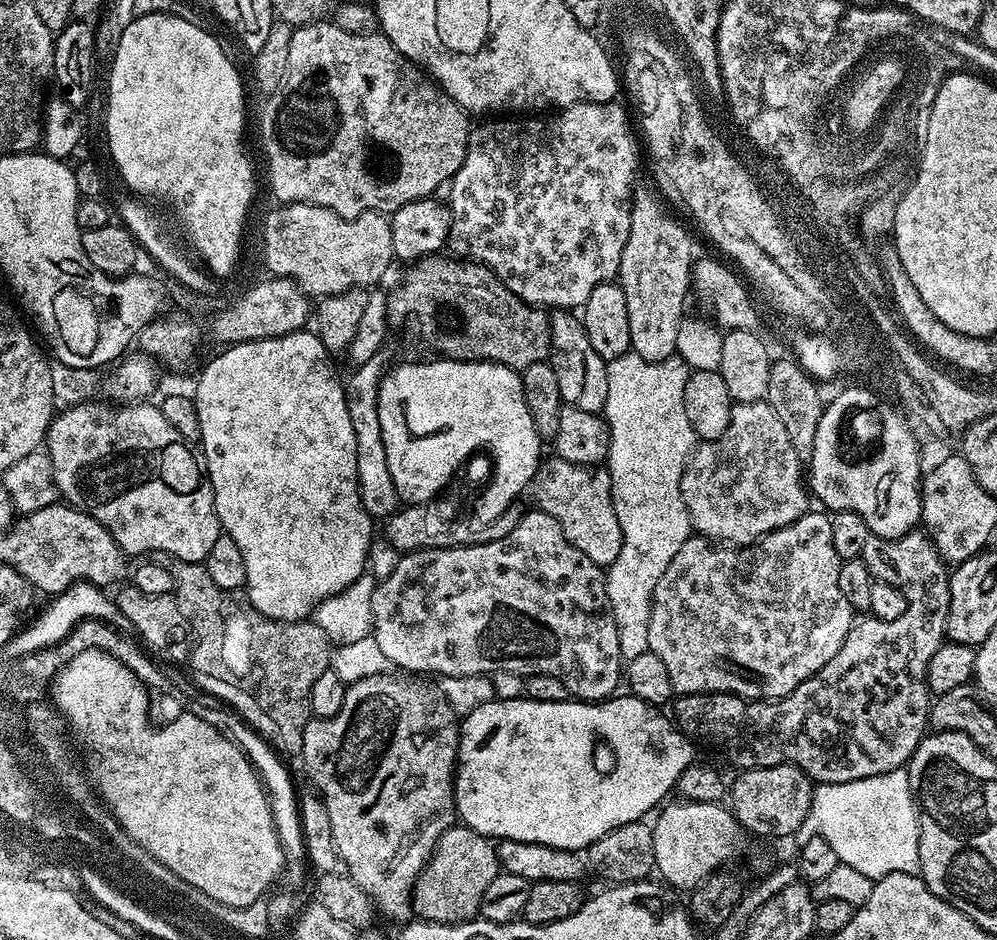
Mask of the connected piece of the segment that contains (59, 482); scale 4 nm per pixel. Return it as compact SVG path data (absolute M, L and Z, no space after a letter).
M85 402L74 405L72 408L57 411L53 415L51 424L48 425L46 455L52 467L52 481L56 484L59 499L98 521L112 535L114 542L120 549L129 557L140 556L136 558L144 558L154 552L165 552L174 558L182 558L186 562L194 562L195 564L203 562L206 554L210 554L210 549L214 547L214 542L218 542L222 529L214 506L212 484L208 480L208 473L201 457L197 453L195 456L192 453L195 451L190 447L188 441L182 438L182 434L178 434L178 430L174 430L174 426L170 426L170 422L166 422L166 418L162 418L160 409L155 403L133 402L119 406L113 406L111 403L108 403L109 405L94 403Z

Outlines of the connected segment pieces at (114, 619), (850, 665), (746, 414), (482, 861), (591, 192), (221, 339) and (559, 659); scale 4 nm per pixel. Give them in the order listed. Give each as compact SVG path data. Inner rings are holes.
M80 581L69 587L66 591L55 595L51 599L53 601L25 632L23 632L23 630L19 631L8 641L10 652L13 652L16 660L29 657L26 655L54 645L68 632L70 634L75 629L78 622L87 619L95 619L109 624L112 628L121 633L129 633L132 629L130 620L118 610L115 601L110 596L107 597L103 592L105 591L95 584L90 584L87 581Z
M913 530L891 540L890 538L882 538L874 536L870 538L870 542L866 542L860 559L866 562L866 566L870 570L873 578L890 582L890 586L898 586L898 590L902 590L902 594L908 592L906 600L906 614L902 614L902 618L894 618L894 622L882 622L875 618L864 618L861 622L853 623L852 629L846 634L846 642L842 642L842 646L838 650L838 654L834 654L834 658L830 658L830 662L826 662L826 666L822 666L822 670L818 670L807 680L799 684L790 694L786 694L780 700L744 700L740 696L732 696L728 692L699 692L698 694L690 694L689 696L676 696L671 701L671 715L674 717L674 723L685 736L693 741L701 740L704 744L709 744L712 748L717 748L720 752L728 755L728 760L732 764L737 764L737 769L747 770L750 768L765 768L766 766L778 766L779 764L793 764L796 768L801 768L805 776L809 776L816 784L841 784L842 782L854 782L862 778L870 778L871 776L881 776L887 772L893 772L896 768L904 768L908 761L911 760L920 741L926 735L926 729L929 727L928 709L930 707L930 689L923 679L916 677L916 663L921 660L921 665L928 665L934 654L939 650L940 646L945 643L947 632L945 630L946 618L948 617L948 607L950 606L950 586L948 585L948 577L950 568L945 563L943 557L936 552L932 539L924 530Z
M767 399L733 403L729 416L730 426L726 426L726 434L705 439L693 447L684 466L680 489L692 527L699 535L724 546L743 546L802 518L810 508L810 492L805 477L804 480L800 477L802 458L797 455L794 446L790 446L786 426L782 426L782 418L774 414Z
M453 826L445 830L420 879L412 887L412 907L430 924L462 924L480 916L482 894L501 872L496 844L473 828Z
M609 102L606 104L572 104L569 108L561 108L555 114L548 114L543 120L543 115L532 114L527 118L492 118L489 124L480 124L471 129L468 133L468 149L466 150L466 158L464 164L456 171L456 175L450 181L450 189L452 188L452 200L450 199L450 207L452 210L452 225L450 226L450 234L448 235L447 247L450 249L451 255L456 258L467 258L473 262L483 262L488 265L495 276L506 285L511 292L520 300L526 301L533 306L539 306L545 310L576 310L579 309L590 298L590 294L605 282L612 282L617 279L620 263L622 262L622 250L626 250L626 242L630 234L630 214L632 213L632 198L634 195L634 183L632 179L636 176L636 140L632 137L632 128L628 125L628 116L624 113L624 108L620 102Z
M267 278L261 284L244 292L233 304L228 304L220 312L220 317L212 324L212 336L220 346L245 344L251 340L269 340L275 336L285 336L301 331L310 320L310 300L293 280Z
M539 510L525 511L518 522L518 526L504 538L485 544L471 544L457 548L423 548L417 552L410 552L399 557L397 565L390 576L379 581L374 590L372 609L374 622L372 631L376 637L382 654L386 654L389 665L405 668L405 673L433 672L436 678L446 676L482 676L497 674L496 672L513 672L519 678L527 678L534 674L550 674L566 686L569 697L581 702L599 702L607 700L622 684L622 657L618 646L618 626L614 622L612 603L608 597L608 581L606 572L601 565L595 564L578 546L574 546L562 534L562 526L550 514Z

